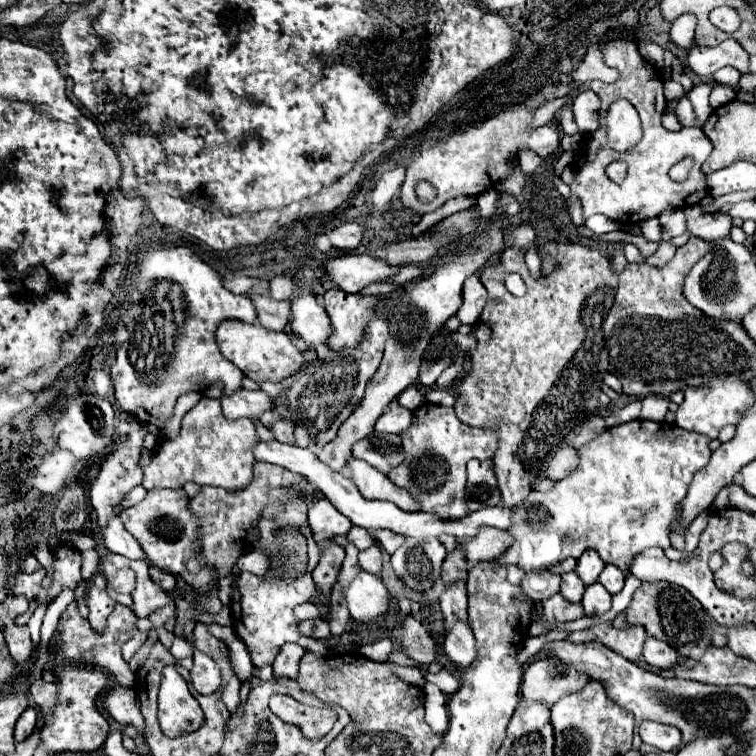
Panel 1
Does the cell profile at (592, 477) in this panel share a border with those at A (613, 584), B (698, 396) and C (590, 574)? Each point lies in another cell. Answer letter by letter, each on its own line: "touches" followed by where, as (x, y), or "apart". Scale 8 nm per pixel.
A: touches (618, 568)
B: touches (693, 431)
C: touches (593, 551)

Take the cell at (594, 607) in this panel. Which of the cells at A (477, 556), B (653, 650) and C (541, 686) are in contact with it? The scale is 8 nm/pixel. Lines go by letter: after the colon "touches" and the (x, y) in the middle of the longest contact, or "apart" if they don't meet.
A: apart
B: apart
C: apart

